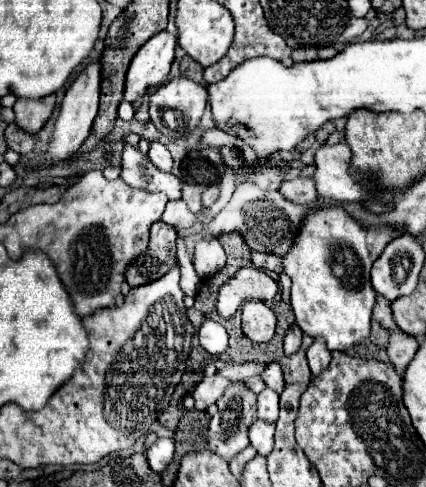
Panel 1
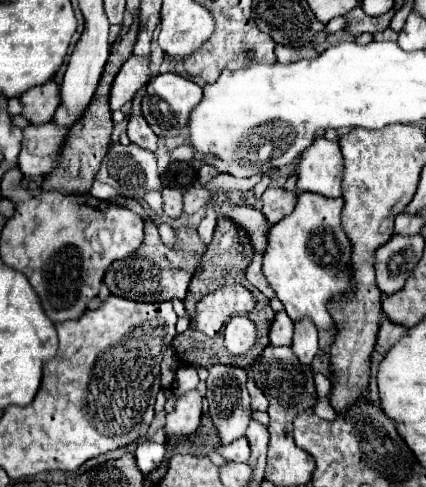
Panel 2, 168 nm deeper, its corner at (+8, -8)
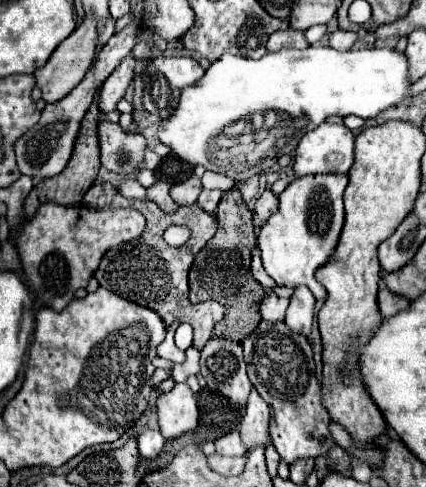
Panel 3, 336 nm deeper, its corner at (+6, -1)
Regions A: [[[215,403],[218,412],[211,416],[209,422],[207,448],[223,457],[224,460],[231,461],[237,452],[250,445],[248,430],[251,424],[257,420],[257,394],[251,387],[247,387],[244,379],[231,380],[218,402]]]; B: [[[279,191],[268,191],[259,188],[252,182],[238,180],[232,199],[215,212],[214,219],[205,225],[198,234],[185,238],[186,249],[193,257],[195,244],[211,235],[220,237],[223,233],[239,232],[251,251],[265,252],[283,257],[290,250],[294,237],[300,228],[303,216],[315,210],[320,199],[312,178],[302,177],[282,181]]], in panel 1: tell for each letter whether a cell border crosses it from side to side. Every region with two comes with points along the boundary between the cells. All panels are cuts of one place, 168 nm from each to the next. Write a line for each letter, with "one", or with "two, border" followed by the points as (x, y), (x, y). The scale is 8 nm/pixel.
A: one
B: two, border (279, 191), (284, 198), (294, 203), (317, 205)

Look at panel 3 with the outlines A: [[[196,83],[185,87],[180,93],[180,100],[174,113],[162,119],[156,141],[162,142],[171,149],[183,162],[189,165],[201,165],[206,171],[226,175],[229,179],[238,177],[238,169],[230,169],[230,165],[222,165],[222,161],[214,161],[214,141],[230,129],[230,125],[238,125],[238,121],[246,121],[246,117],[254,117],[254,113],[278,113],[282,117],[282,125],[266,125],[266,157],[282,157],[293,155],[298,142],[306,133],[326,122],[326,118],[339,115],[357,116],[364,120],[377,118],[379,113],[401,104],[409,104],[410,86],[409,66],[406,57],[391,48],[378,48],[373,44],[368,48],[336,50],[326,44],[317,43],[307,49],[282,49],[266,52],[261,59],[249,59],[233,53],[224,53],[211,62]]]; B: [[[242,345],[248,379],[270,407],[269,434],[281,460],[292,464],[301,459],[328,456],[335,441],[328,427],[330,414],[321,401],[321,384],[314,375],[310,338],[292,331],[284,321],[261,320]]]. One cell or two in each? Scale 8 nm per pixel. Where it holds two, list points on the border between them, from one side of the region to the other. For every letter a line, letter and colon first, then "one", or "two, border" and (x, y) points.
A: one
B: one

